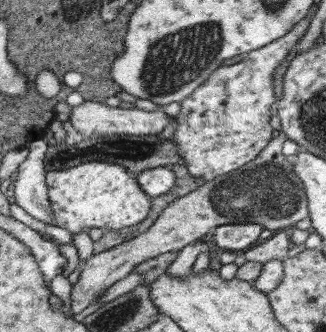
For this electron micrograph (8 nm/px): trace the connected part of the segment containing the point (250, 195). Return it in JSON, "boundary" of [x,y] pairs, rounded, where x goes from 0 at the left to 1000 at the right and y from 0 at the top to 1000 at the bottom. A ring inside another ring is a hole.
{"boundary":[[[868,401],[831,413],[794,464],[758,494],[623,548],[598,575],[512,611],[442,699],[258,783],[230,858],[215,867],[221,946],[273,922],[304,883],[393,828],[429,789],[500,759],[549,756],[571,735],[623,714],[641,687],[681,675],[782,672],[813,693],[847,699],[905,675],[948,675],[926,554],[899,518],[893,473],[862,461],[862,434],[874,419]]]}

